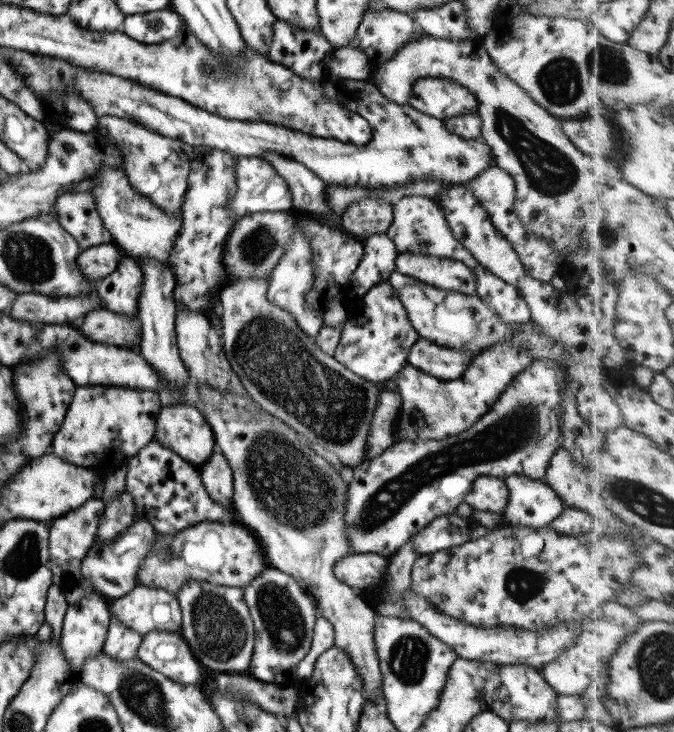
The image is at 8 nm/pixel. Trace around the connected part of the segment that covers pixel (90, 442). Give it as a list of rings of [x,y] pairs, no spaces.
[[[84,385],[77,386],[73,400],[68,407],[64,422],[52,440],[52,453],[72,464],[89,468],[100,458],[108,458],[118,450],[127,460],[138,453],[146,444],[155,441],[156,420],[162,408],[163,398],[152,389],[125,386]]]

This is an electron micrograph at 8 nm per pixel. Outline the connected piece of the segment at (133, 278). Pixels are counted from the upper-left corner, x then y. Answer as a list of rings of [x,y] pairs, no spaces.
[[[125,254],[120,256],[118,268],[96,283],[104,308],[132,321],[139,320],[139,300],[144,284],[144,271],[138,262]]]

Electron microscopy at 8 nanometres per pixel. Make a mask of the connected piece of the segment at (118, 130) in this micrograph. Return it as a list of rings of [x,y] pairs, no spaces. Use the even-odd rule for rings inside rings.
[[[112,115],[99,117],[96,130],[120,147],[124,157],[122,170],[132,187],[156,203],[162,211],[182,218],[182,199],[188,190],[188,177],[194,159],[193,146],[179,138],[166,137],[134,121]]]

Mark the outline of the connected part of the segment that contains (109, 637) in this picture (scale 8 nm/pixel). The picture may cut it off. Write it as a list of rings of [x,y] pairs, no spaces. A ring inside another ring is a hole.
[[[110,616],[103,651],[120,662],[126,662],[137,656],[142,639],[140,633],[120,623],[120,619]]]

